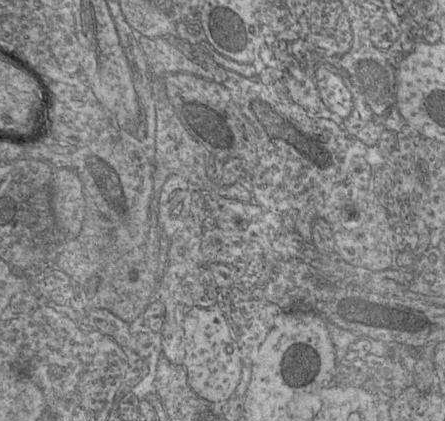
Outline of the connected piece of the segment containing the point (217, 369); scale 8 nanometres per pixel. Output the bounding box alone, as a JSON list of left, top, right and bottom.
[181,307,243,403]

